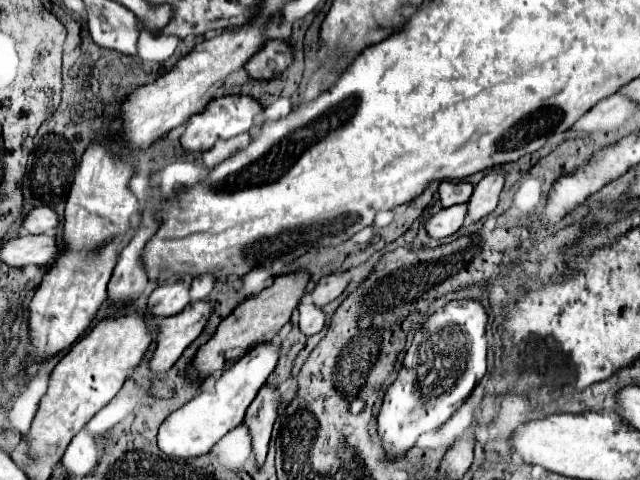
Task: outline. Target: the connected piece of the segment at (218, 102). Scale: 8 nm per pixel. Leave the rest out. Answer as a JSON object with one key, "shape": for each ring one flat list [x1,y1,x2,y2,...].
{"shape":[[226,95,226,97,218,97,218,99,210,101,208,107,202,113,192,115,188,119,188,127,182,133,182,137,180,137,182,147,188,149,188,151,208,151,220,139,232,139,232,137,236,137,240,133,248,133,254,127,256,117,262,111,264,111,262,103,258,99,254,99,254,97,248,97,248,95]]}

